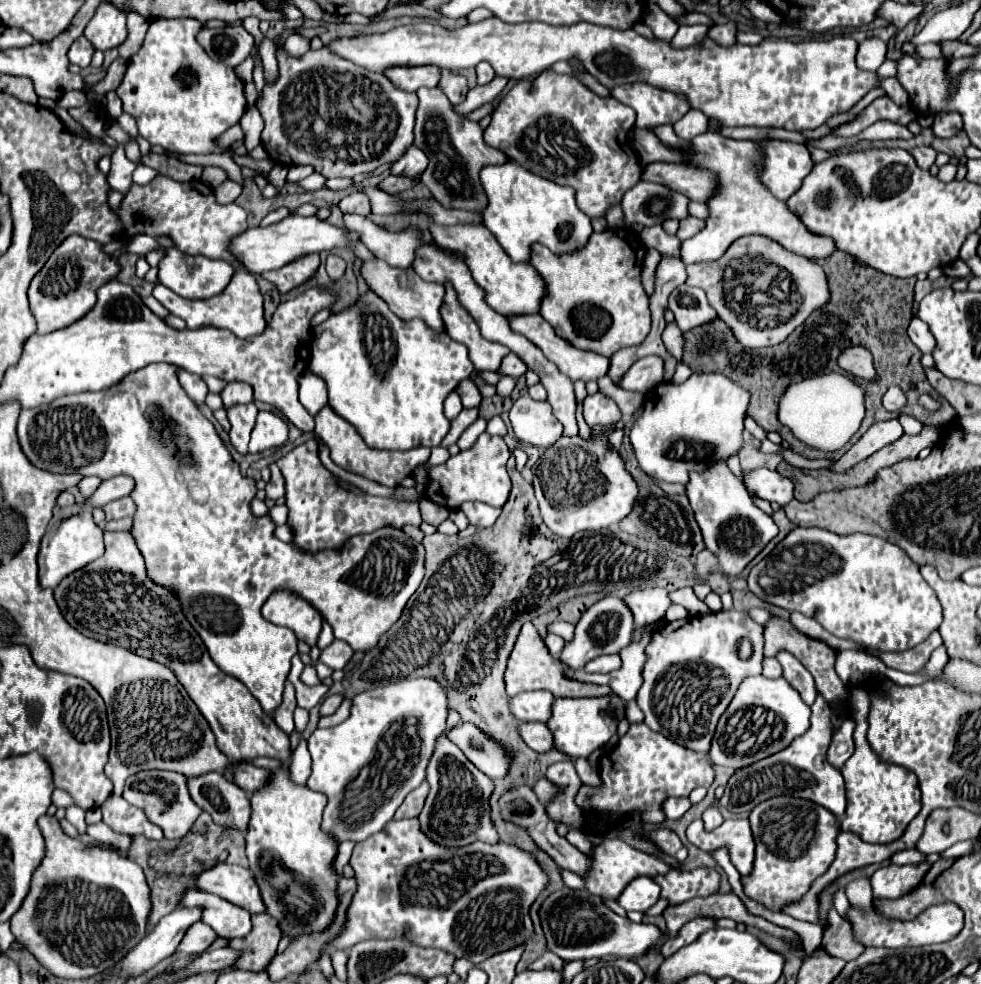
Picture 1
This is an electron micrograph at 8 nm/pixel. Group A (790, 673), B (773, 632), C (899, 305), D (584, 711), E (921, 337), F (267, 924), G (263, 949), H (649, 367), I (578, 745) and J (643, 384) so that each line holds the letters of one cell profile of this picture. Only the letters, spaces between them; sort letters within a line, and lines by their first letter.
A
B
C
D I
E
F G
H J

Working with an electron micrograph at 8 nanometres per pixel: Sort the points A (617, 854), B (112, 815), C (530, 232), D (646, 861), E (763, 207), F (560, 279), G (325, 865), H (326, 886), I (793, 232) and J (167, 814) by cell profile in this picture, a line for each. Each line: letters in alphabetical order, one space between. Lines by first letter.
A D
B
C
E I
F
G H
J

